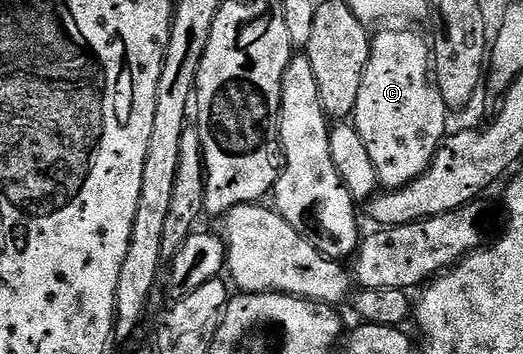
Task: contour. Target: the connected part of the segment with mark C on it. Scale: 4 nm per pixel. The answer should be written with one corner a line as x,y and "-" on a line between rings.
383,30
372,37
369,64
365,64
365,76
361,76
361,92
357,92
353,125
365,143
369,160
373,160
373,168
377,168
380,187
387,190
400,190
426,172
427,165
449,133
449,107
429,77
432,58
428,39
426,42
415,30

